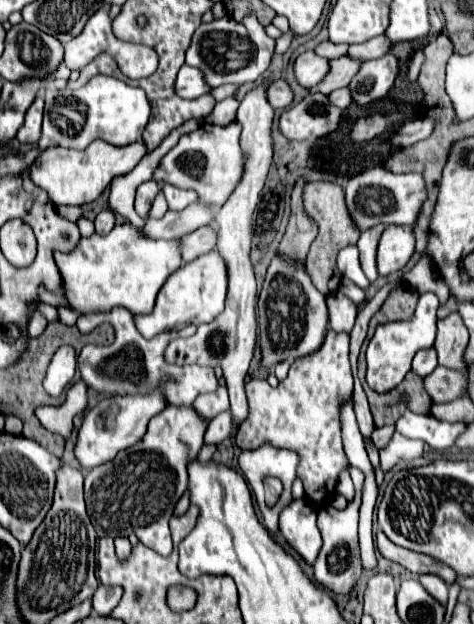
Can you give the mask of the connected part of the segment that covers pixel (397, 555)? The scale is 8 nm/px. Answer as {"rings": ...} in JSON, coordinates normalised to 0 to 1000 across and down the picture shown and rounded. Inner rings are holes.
{"rings":[[[797,853],[793,856],[793,872],[797,872],[797,881],[810,894],[827,897],[827,901],[840,901],[848,904],[852,910],[861,910],[865,917],[878,917],[878,920],[920,920],[928,926],[941,929],[941,936],[958,936],[966,920],[945,910],[945,904],[932,904],[899,888],[882,888],[882,885],[865,885],[857,878],[844,878],[835,872],[827,872],[823,865],[814,865],[814,856],[810,853]]]}

